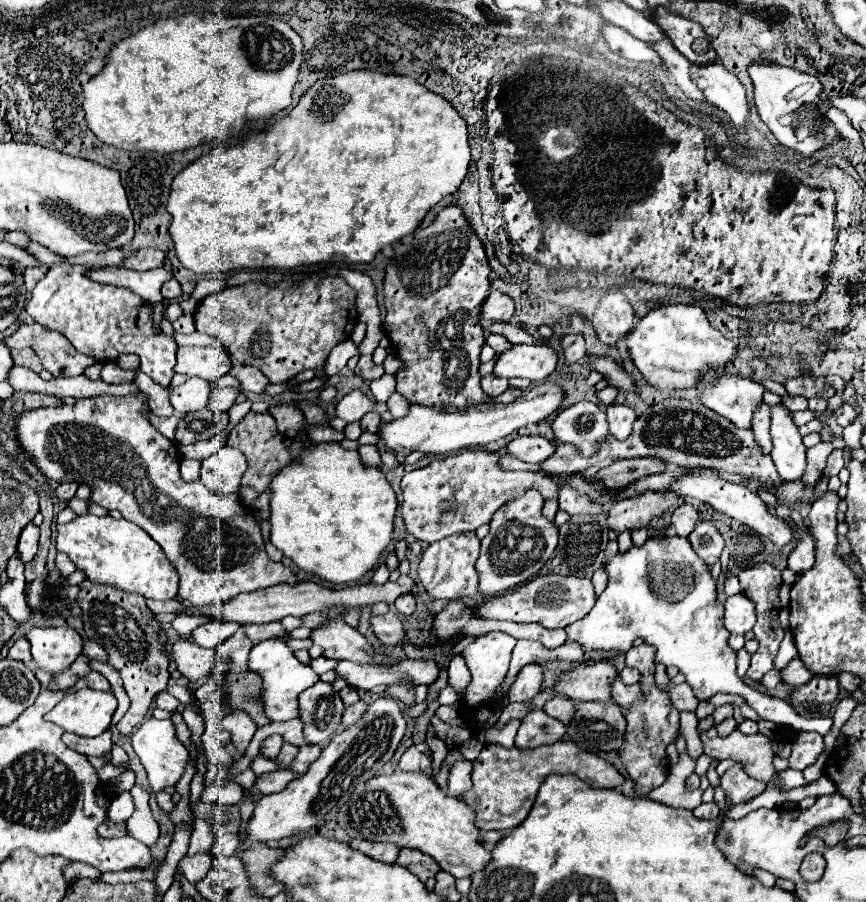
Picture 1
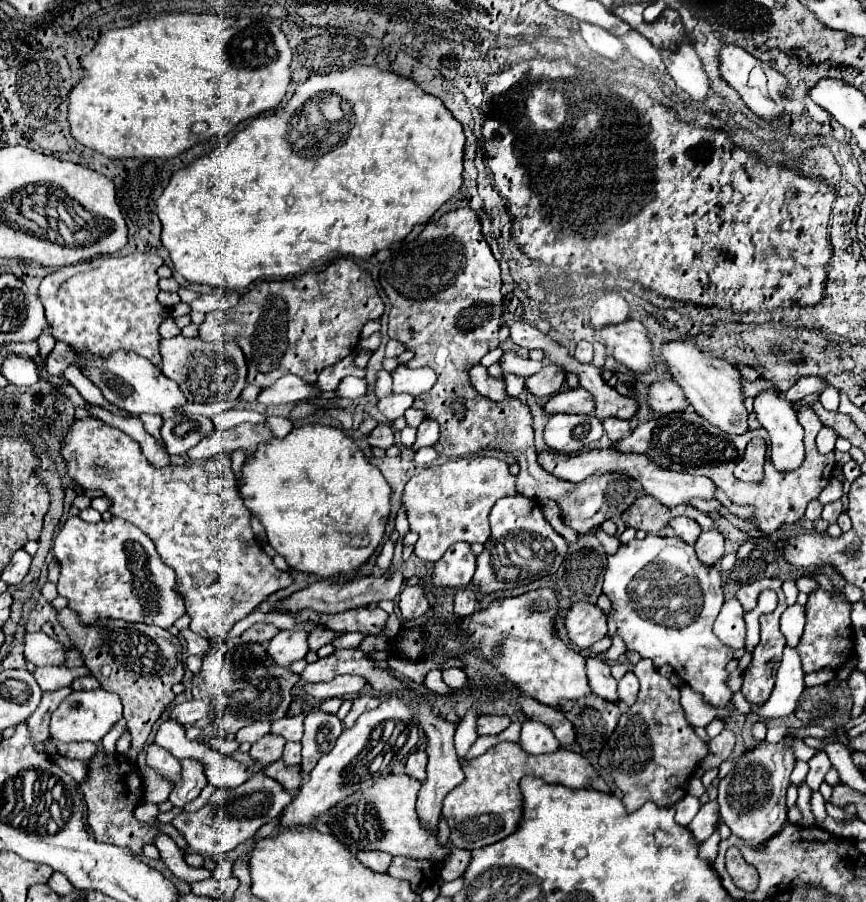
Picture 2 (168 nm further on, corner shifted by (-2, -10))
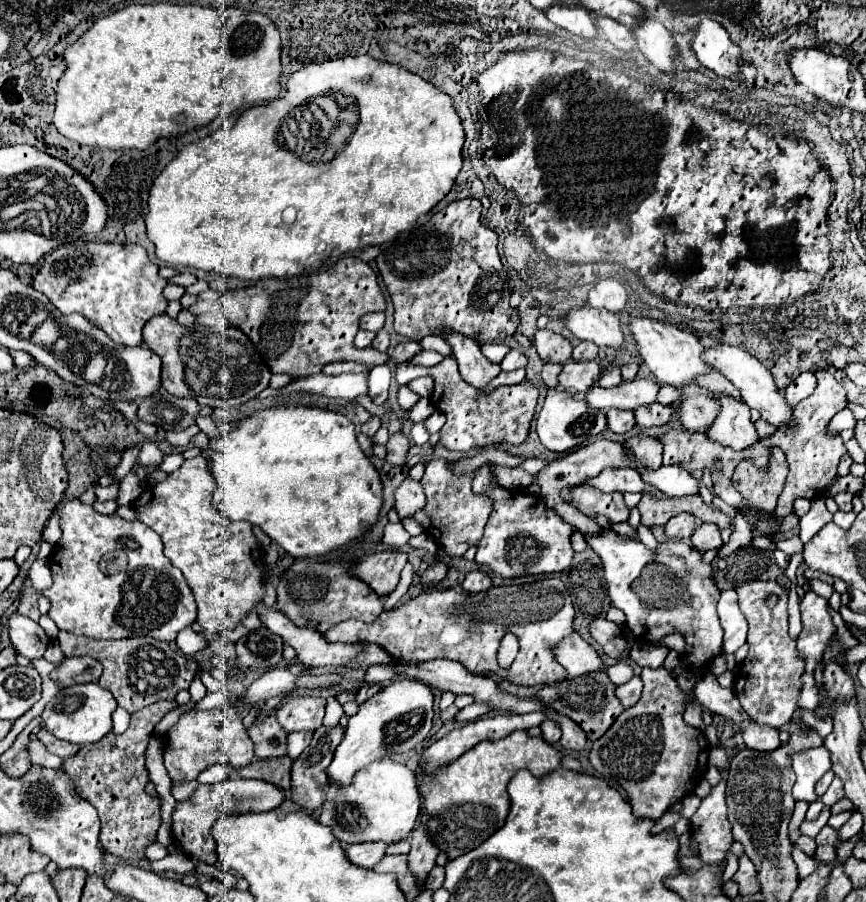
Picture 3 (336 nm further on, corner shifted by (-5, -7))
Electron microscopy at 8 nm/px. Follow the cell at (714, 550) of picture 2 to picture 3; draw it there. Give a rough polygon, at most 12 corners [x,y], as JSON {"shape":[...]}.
{"shape":[[702,523],[690,537],[700,553],[722,547],[720,529]]}

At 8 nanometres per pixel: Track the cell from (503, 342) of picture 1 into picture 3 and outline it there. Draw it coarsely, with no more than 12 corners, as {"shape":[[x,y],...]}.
{"shape":[[544,363],[542,381],[556,387],[562,365]]}

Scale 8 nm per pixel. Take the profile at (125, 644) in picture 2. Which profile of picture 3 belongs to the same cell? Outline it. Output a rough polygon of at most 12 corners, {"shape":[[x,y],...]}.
{"shape":[[58,633],[64,657],[102,663],[128,713],[188,689],[198,665],[176,643]]}

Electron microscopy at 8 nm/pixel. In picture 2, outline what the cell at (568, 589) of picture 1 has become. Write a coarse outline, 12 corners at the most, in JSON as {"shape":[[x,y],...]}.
{"shape":[[573,602],[565,616],[567,638],[587,648],[607,632],[605,614]]}

